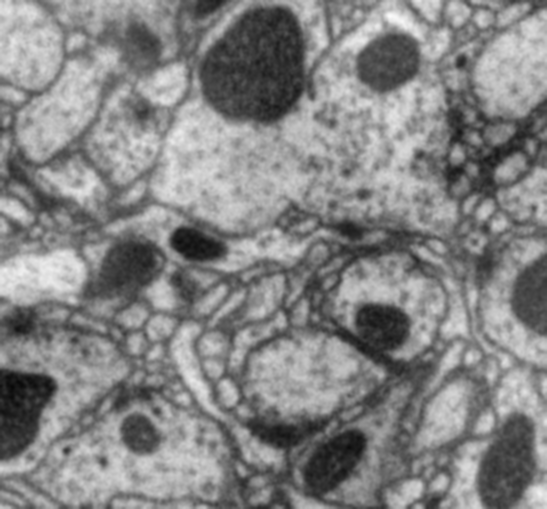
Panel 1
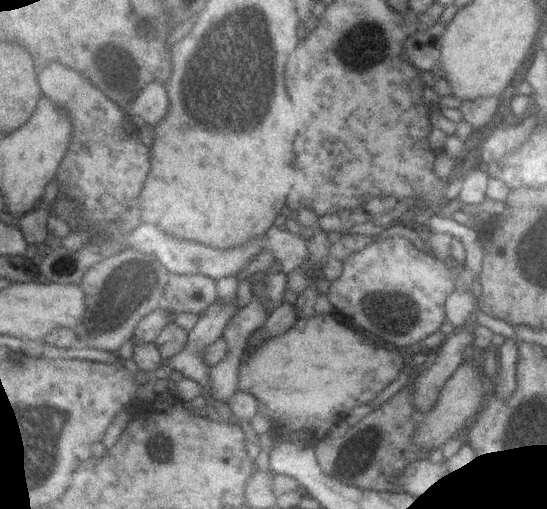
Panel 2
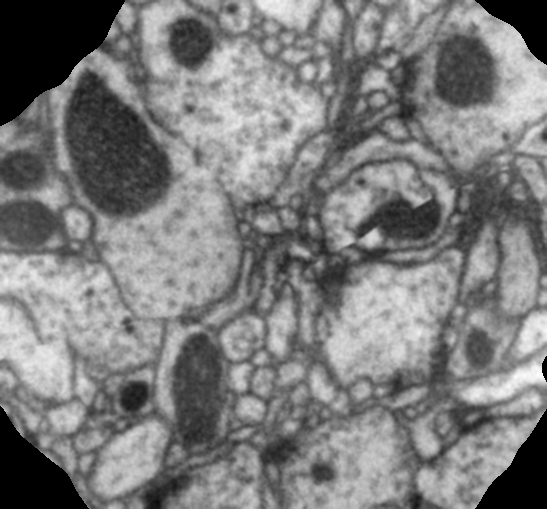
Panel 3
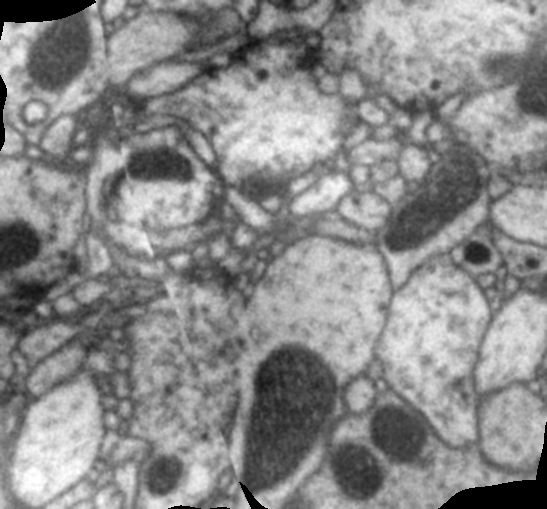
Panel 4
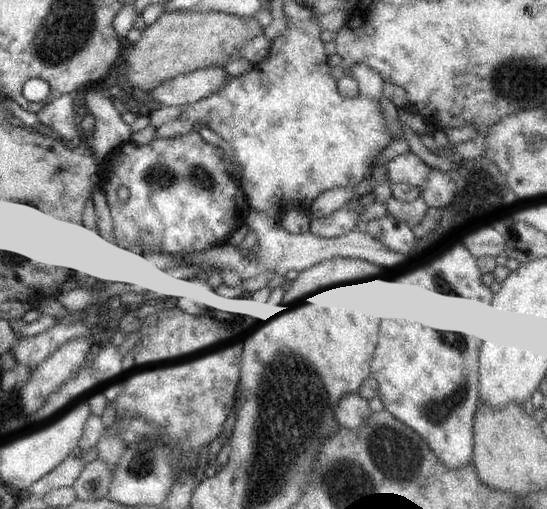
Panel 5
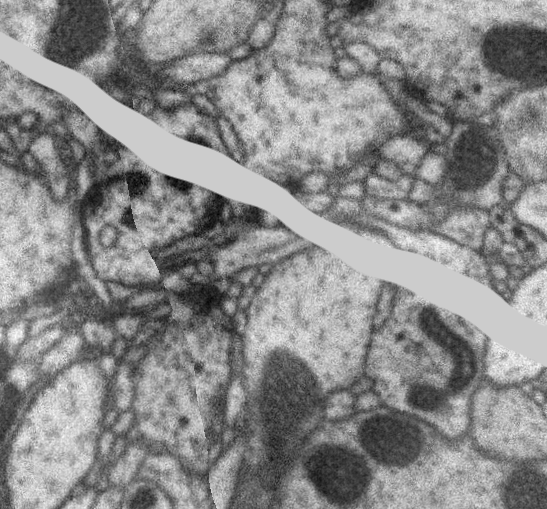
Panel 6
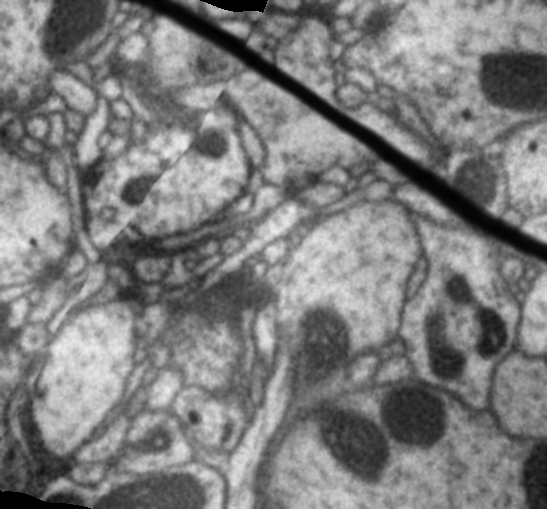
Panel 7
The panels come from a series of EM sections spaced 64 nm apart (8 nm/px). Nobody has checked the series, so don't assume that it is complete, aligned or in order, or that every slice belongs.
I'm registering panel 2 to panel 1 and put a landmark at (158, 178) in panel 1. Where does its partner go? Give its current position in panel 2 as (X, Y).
(149, 193)

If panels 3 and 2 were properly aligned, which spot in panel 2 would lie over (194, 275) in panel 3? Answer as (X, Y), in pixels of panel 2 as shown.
(211, 222)

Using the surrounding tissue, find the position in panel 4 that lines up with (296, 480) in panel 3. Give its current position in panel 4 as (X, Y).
(432, 76)

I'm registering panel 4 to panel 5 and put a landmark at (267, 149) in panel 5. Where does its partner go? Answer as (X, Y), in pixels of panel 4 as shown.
(249, 137)

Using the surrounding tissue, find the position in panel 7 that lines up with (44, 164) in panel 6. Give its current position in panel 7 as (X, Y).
(42, 145)

